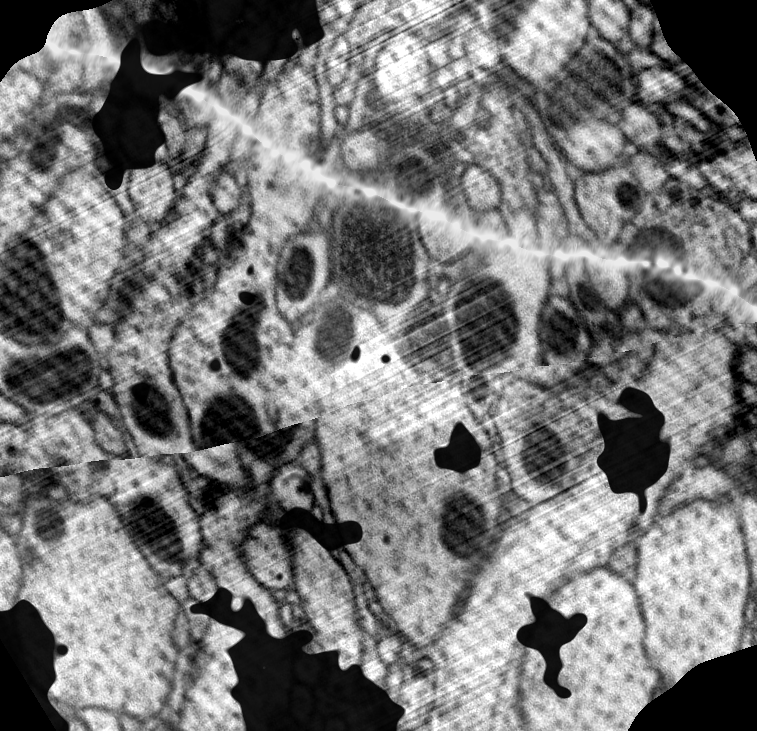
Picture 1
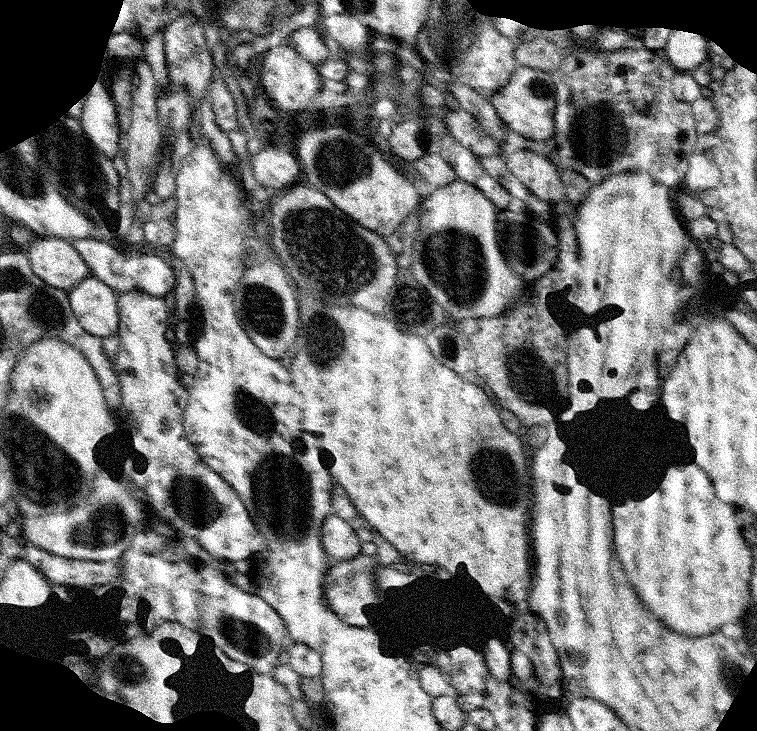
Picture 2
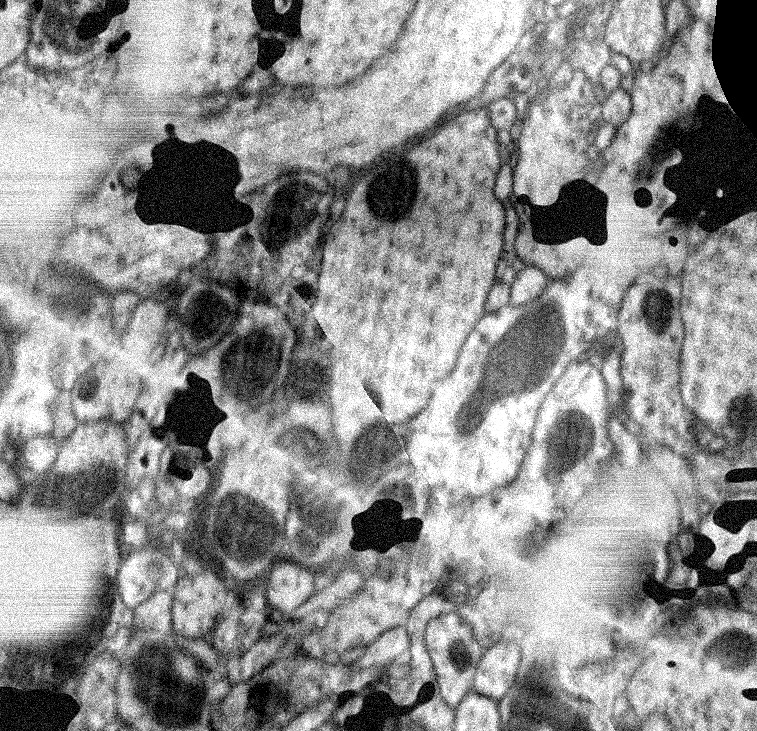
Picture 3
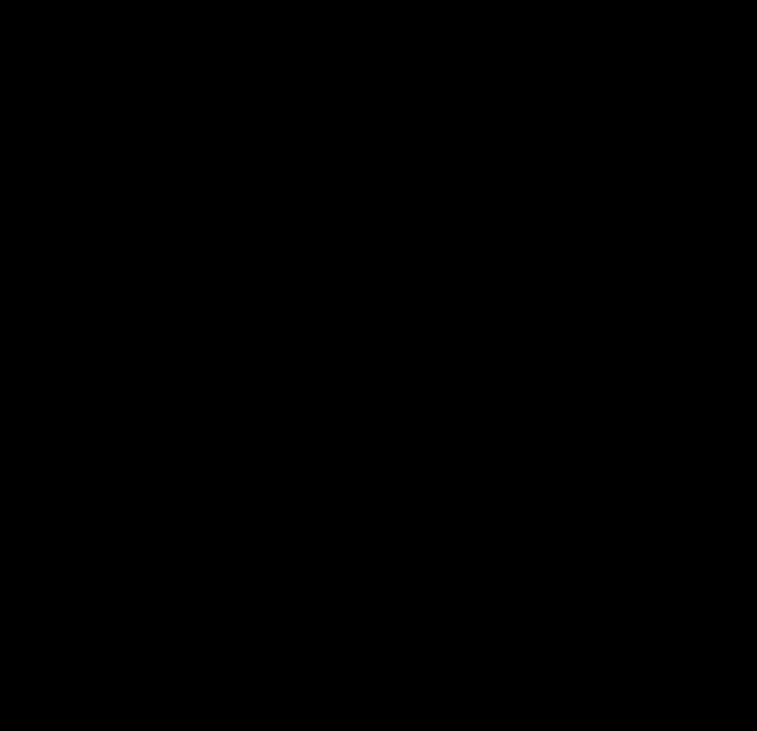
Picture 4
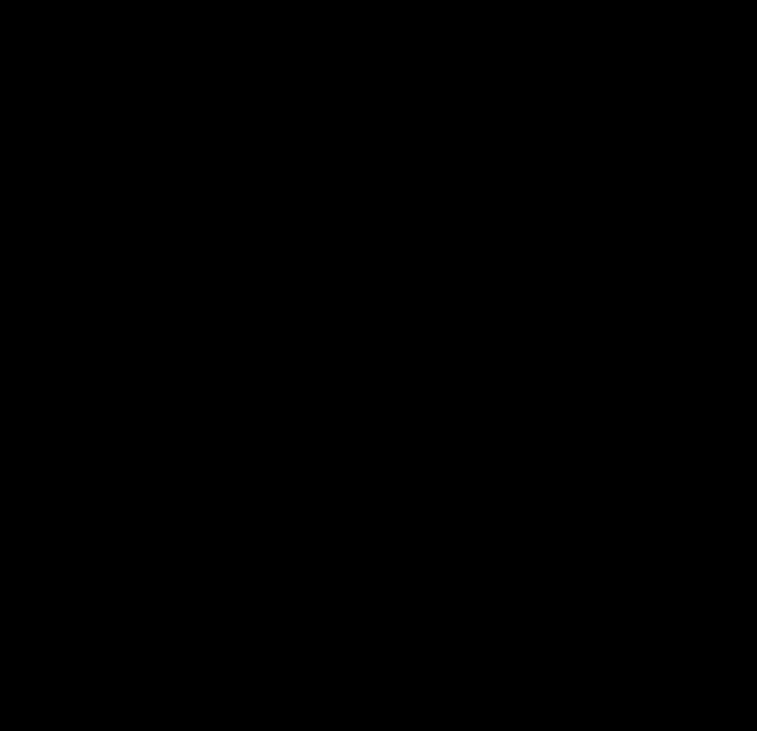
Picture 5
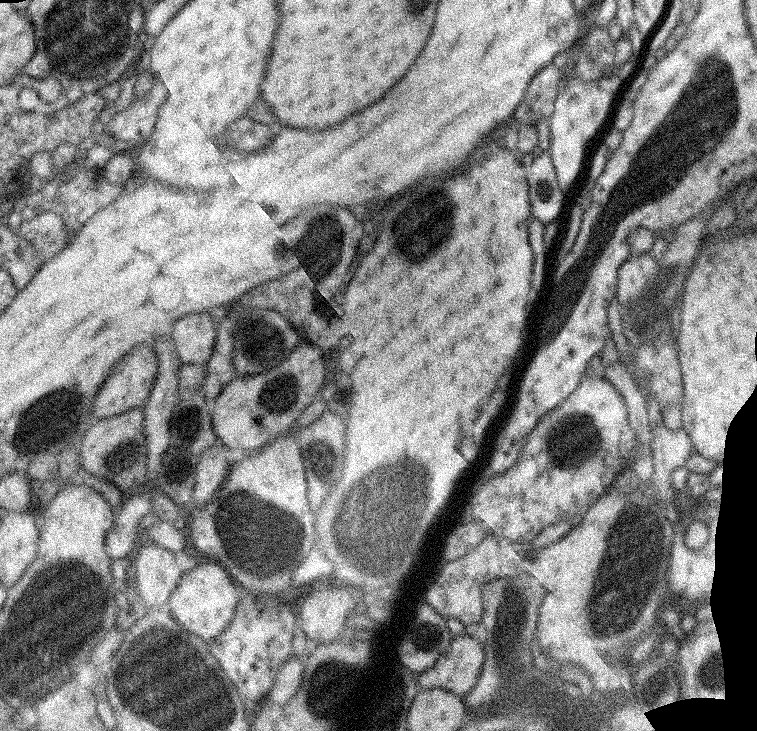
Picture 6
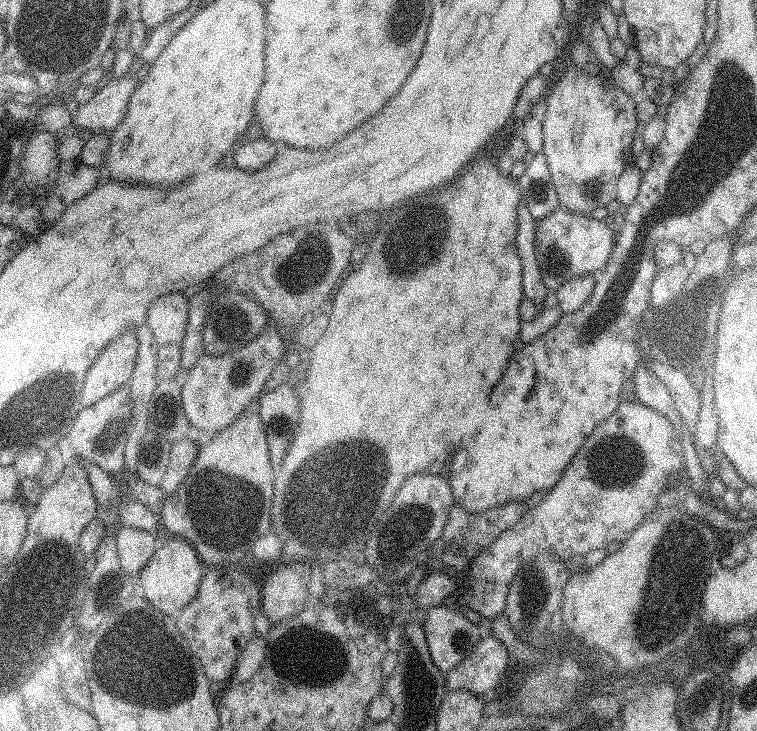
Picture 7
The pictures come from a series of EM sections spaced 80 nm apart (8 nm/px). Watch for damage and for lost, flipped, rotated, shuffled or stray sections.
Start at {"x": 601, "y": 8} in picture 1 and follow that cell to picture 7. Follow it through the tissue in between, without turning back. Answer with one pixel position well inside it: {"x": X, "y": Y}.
{"x": 5, "y": 527}

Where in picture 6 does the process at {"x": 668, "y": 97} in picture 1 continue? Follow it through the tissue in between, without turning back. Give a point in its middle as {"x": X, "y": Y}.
{"x": 15, "y": 495}

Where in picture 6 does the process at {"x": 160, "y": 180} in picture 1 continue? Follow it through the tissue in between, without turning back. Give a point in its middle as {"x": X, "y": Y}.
{"x": 460, "y": 669}

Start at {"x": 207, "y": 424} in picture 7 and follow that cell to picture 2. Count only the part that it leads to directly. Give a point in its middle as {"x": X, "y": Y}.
{"x": 454, "y": 259}

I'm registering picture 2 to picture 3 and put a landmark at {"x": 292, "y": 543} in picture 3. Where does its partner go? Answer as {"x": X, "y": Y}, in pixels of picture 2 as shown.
{"x": 301, "y": 191}

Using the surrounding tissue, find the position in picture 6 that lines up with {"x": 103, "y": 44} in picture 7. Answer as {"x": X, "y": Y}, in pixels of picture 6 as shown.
{"x": 126, "y": 56}

